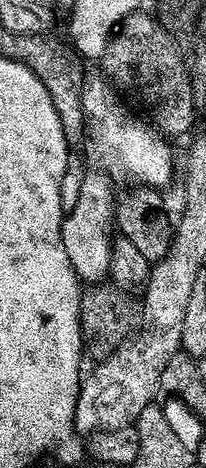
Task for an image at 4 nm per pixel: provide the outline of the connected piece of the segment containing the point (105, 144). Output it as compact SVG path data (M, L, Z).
M88 76L83 82L83 116L85 125L89 133L93 133L93 141L102 163L119 172L125 173L129 177L136 177L138 184L143 187L164 187L171 181L171 149L166 145L164 134L150 124L142 125L135 117L130 117L123 110L123 105L119 102L120 94L116 92L110 81L102 76Z

